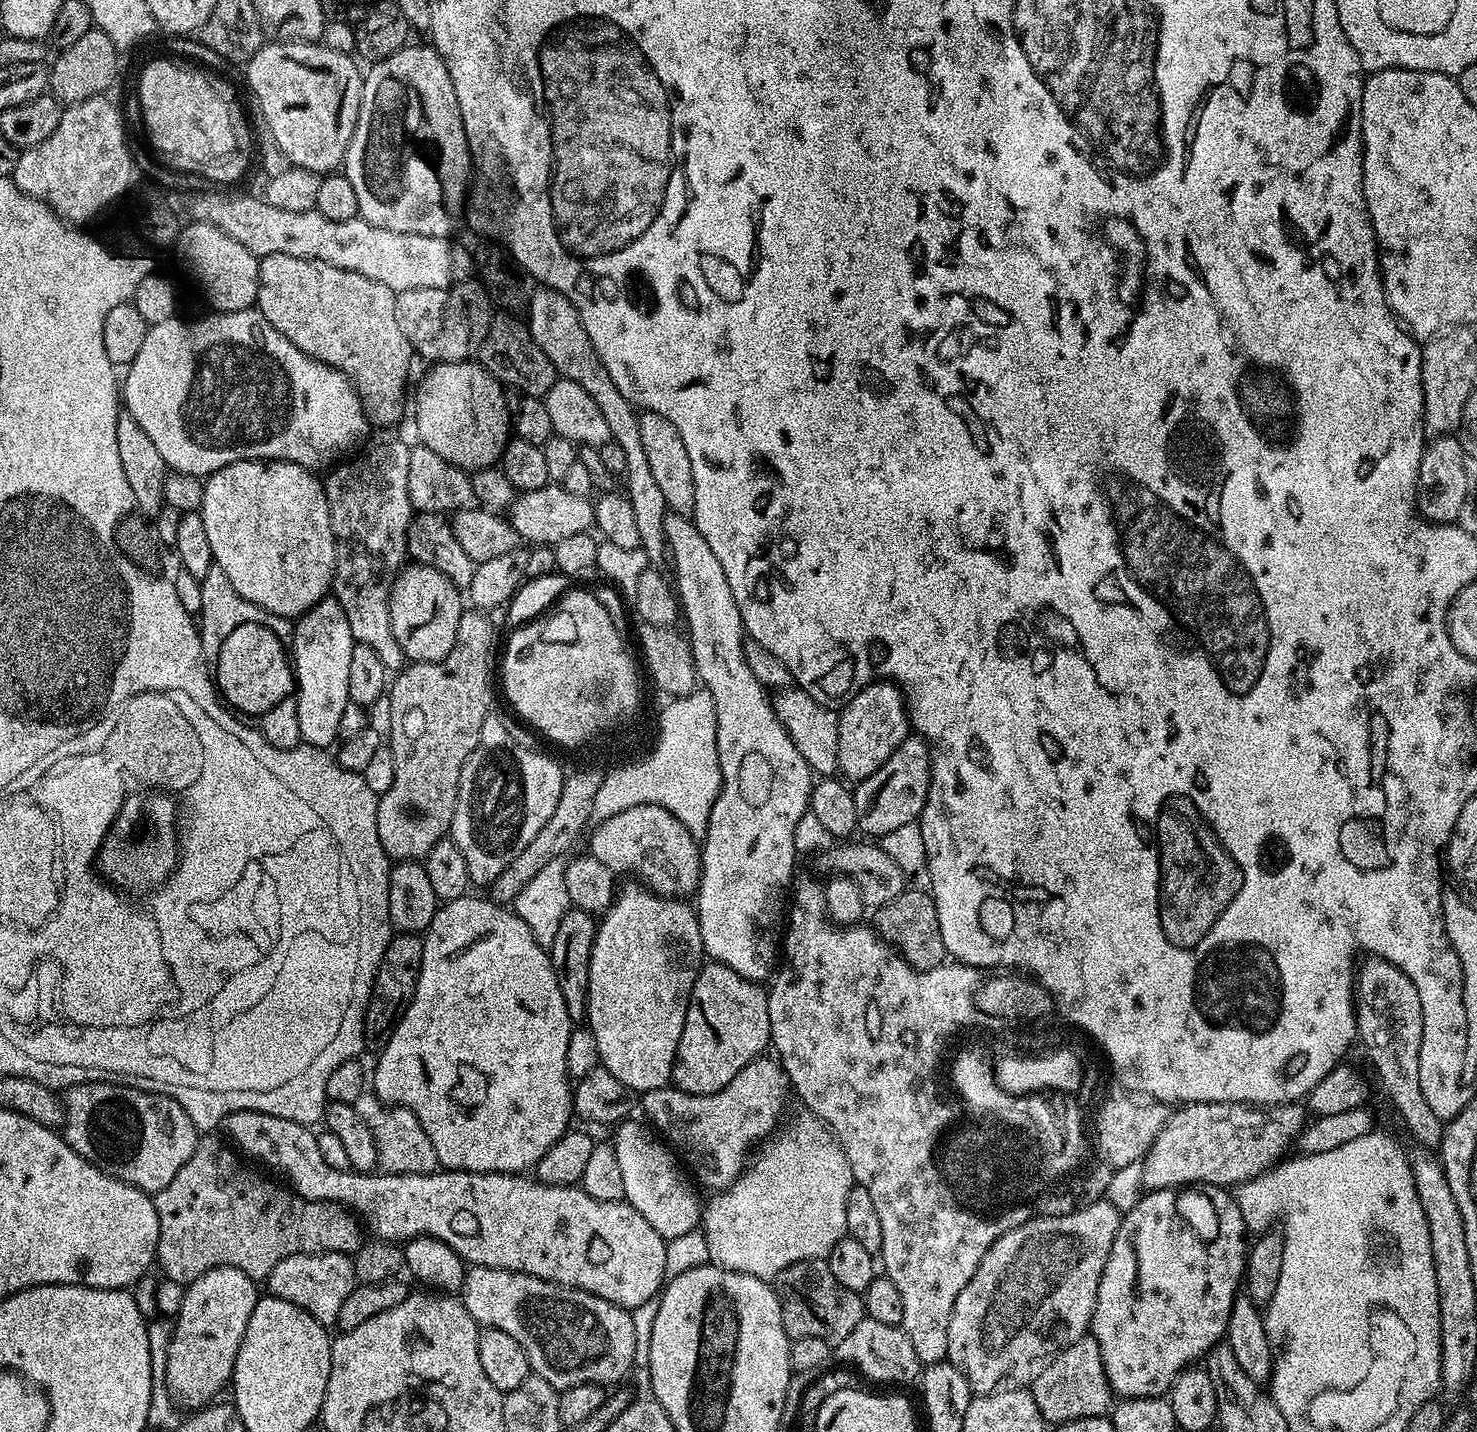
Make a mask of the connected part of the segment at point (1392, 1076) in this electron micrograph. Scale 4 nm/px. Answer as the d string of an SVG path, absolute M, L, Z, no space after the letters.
M1368 958L1365 959L1365 964L1361 963L1359 967L1355 969L1354 972L1354 999L1356 1002L1356 1035L1358 1037L1359 1043L1364 1043L1364 1048L1368 1051L1368 1060L1372 1063L1372 1068L1376 1071L1376 1076L1380 1079L1380 1088L1382 1091L1388 1095L1388 1100L1392 1103L1392 1108L1394 1111L1400 1115L1400 1120L1402 1123L1408 1127L1408 1132L1417 1141L1415 1142L1419 1147L1426 1148L1429 1150L1439 1149L1442 1138L1444 1137L1444 1126L1445 1121L1442 1119L1441 1113L1436 1111L1435 1106L1429 1106L1426 1102L1426 1094L1422 1090L1422 1078L1418 1078L1418 1054L1422 1054L1422 1002L1418 998L1418 990L1416 989L1416 981L1409 978L1407 972L1394 966L1390 962L1381 960L1379 958Z

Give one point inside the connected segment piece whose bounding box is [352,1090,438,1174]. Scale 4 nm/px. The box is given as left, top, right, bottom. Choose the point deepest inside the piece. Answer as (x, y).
(403, 1147)

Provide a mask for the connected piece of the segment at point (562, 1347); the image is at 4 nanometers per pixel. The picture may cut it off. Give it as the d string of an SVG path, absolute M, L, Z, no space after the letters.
M469 1267L462 1302L484 1328L506 1330L526 1350L529 1369L558 1390L579 1384L611 1386L634 1365L634 1322L631 1311L589 1292L551 1284L525 1272Z

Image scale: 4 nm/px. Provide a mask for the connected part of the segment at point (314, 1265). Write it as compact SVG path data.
M299 1252L290 1258L282 1258L266 1281L266 1292L286 1302L294 1302L310 1318L325 1326L335 1325L342 1302L356 1288L358 1281L352 1265L352 1256L342 1252Z

